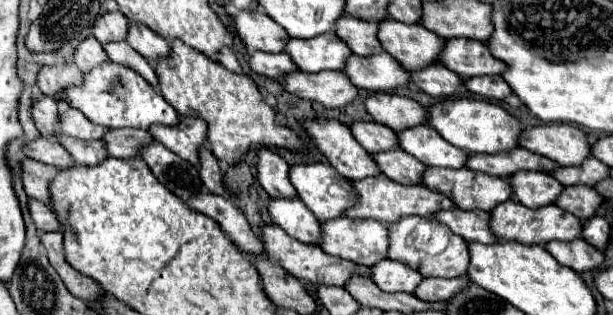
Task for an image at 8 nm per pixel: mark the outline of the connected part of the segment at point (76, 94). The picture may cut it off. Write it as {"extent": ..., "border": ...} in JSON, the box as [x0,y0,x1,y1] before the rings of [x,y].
{"extent":[56,61,178,129],"border":[[[106,61],[100,63],[98,67],[82,73],[82,85],[68,87],[66,91],[60,91],[56,95],[56,101],[64,101],[70,107],[82,111],[86,119],[90,119],[96,125],[102,127],[134,127],[134,129],[148,129],[152,123],[162,123],[162,125],[176,125],[178,123],[178,113],[174,111],[172,105],[166,103],[166,99],[156,91],[142,75],[136,71],[122,67],[118,63]]]}

